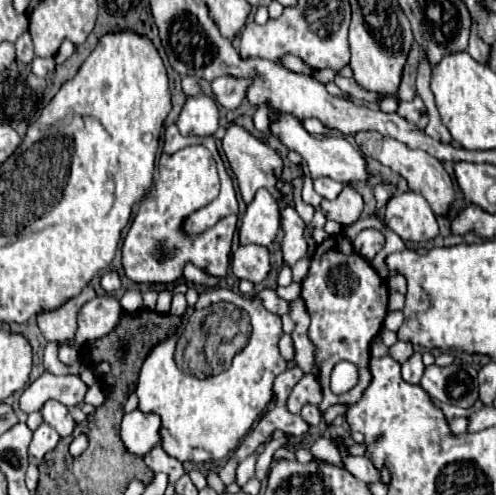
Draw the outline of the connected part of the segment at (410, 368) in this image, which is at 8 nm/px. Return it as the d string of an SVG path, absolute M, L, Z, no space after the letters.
M415 351L415 353L403 363L403 379L405 379L407 383L417 385L417 383L421 381L423 369L425 369L425 365L423 365L423 361L421 361L421 353Z

